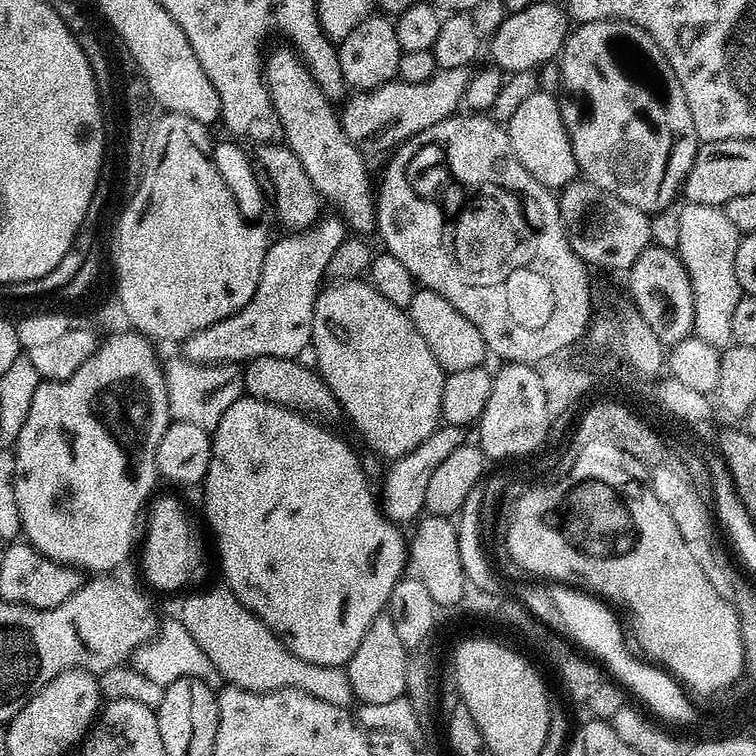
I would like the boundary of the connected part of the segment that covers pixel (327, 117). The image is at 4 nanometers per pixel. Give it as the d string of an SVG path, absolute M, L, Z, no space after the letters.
M288 46L267 53L264 83L268 85L272 105L282 122L285 143L305 167L316 192L327 203L337 204L341 219L353 233L363 236L370 235L371 231L373 233L378 226L376 196L363 153L346 138L333 103L313 80L303 60Z

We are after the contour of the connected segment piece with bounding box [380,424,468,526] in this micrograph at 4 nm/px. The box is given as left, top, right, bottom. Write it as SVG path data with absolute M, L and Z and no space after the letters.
M442 424L436 428L434 434L426 438L422 445L416 447L404 456L397 457L382 484L382 494L380 493L381 511L393 523L404 526L404 523L413 523L425 509L426 487L429 484L431 475L443 461L458 446L467 443L467 429L465 427L454 426L453 424Z

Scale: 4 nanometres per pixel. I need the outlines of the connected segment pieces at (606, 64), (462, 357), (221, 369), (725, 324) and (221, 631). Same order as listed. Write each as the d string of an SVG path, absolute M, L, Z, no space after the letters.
M595 20L579 25L569 35L558 63L560 113L583 179L643 212L655 214L671 209L676 196L678 200L681 195L686 174L690 174L698 141L690 106L686 106L686 94L682 94L682 86L678 86L670 62L654 38L628 20Z
M421 287L414 294L406 311L414 322L418 334L422 334L422 338L426 338L426 346L430 346L430 354L434 354L434 358L445 373L474 370L485 363L484 356L487 357L489 351L478 326L474 326L474 322L470 322L470 318L466 318L466 314L462 314L450 302L446 302L446 298L442 298L442 294Z
M177 358L163 365L168 391L168 415L173 421L202 426L208 433L216 431L222 414L245 395L244 368L239 364L195 364L193 360Z
M685 203L684 209L678 212L678 242L675 251L680 261L686 266L686 274L690 278L690 286L694 290L694 326L692 331L702 342L710 342L710 346L725 349L732 343L730 334L730 322L734 314L734 306L738 306L740 297L740 283L738 274L734 270L734 258L738 254L742 234L726 218L723 207L714 204L690 204Z
M226 586L212 588L209 592L196 592L188 596L180 604L178 618L190 630L190 638L198 642L202 654L214 662L218 674L233 688L245 688L251 692L273 692L279 688L297 688L314 698L322 698L330 702L330 706L342 706L346 709L353 707L356 695L350 686L347 667L318 666L314 662L306 662L295 656L288 647L281 642L280 637L262 623L246 605L234 595Z

